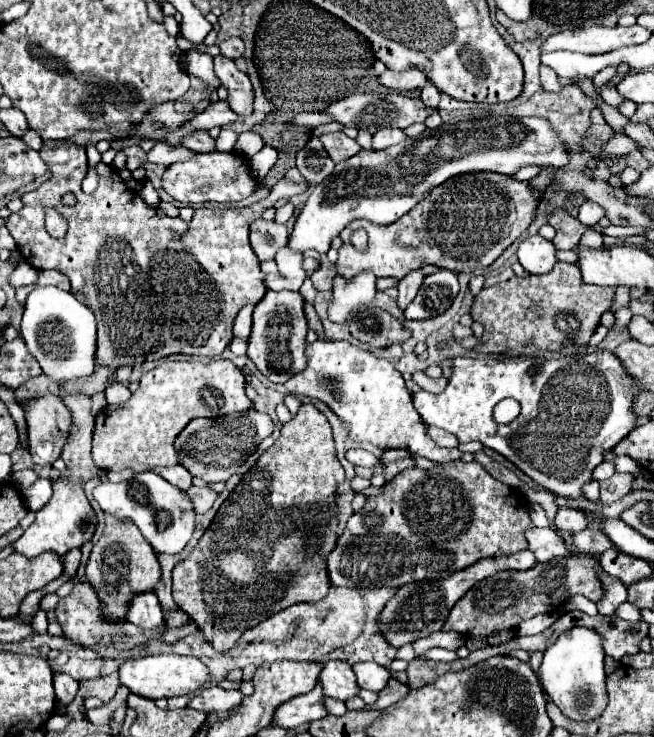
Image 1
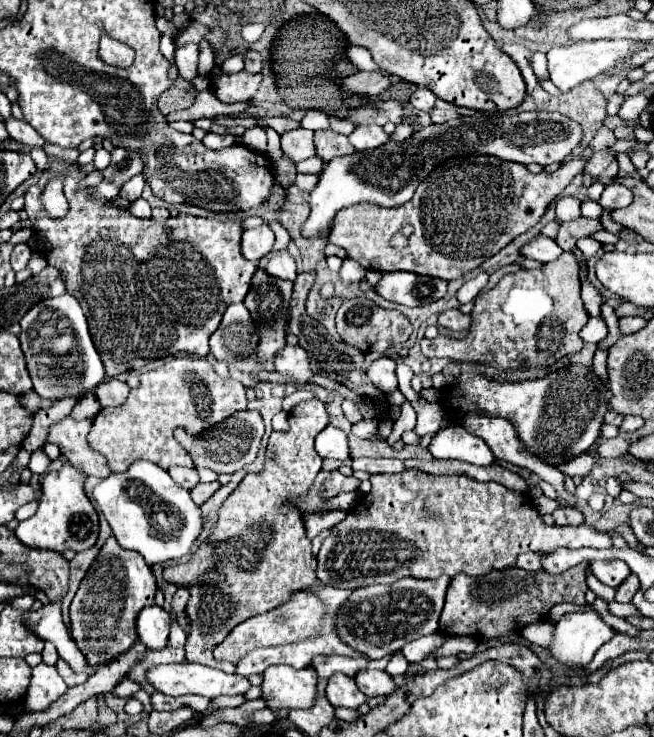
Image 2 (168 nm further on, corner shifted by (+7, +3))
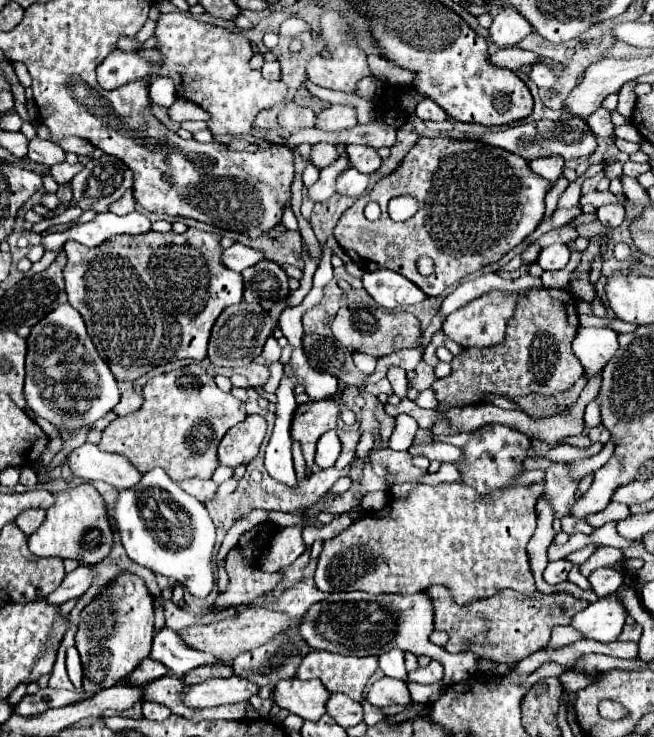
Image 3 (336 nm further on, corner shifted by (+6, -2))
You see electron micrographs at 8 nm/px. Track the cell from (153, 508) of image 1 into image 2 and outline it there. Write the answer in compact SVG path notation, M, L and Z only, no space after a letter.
M135 461L127 471L101 479L93 489L93 501L101 507L119 545L141 553L147 565L187 555L201 533L201 511L189 491L151 461Z

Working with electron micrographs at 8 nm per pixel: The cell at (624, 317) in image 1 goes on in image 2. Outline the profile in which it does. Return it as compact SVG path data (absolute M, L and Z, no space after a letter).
M599 349L593 359L593 371L601 375L601 379L607 383L607 349Z

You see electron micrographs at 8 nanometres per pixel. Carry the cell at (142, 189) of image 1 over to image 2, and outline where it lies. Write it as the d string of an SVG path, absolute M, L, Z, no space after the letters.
M137 199L135 203L131 203L129 205L129 211L131 211L131 215L135 215L135 217L151 217L151 205L145 201L145 199Z

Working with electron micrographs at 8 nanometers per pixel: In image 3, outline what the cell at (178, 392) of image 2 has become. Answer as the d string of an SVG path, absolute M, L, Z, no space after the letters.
M190 364L180 370L152 376L144 386L144 398L146 398L144 406L138 412L130 416L118 416L114 422L106 426L98 448L104 452L116 452L126 456L142 474L150 472L150 468L162 468L174 482L182 482L188 478L202 478L202 480L212 478L214 470L218 468L220 440L232 426L236 426L246 418L244 402L240 402L228 392L222 392L216 386L214 378L208 376L200 364Z

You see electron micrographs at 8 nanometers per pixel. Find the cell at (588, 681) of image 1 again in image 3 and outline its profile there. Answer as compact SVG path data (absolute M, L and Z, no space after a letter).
M612 594L606 598L598 598L586 610L578 612L572 620L572 626L590 640L614 642L622 632L626 616L626 608Z

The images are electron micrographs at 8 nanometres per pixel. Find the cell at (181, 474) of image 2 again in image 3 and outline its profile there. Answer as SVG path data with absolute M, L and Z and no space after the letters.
M190 478L190 480L180 482L180 488L182 488L186 494L190 494L190 496L194 496L196 500L200 500L200 502L206 504L206 502L214 500L214 494L216 494L216 490L218 490L218 484L212 482L212 480Z

